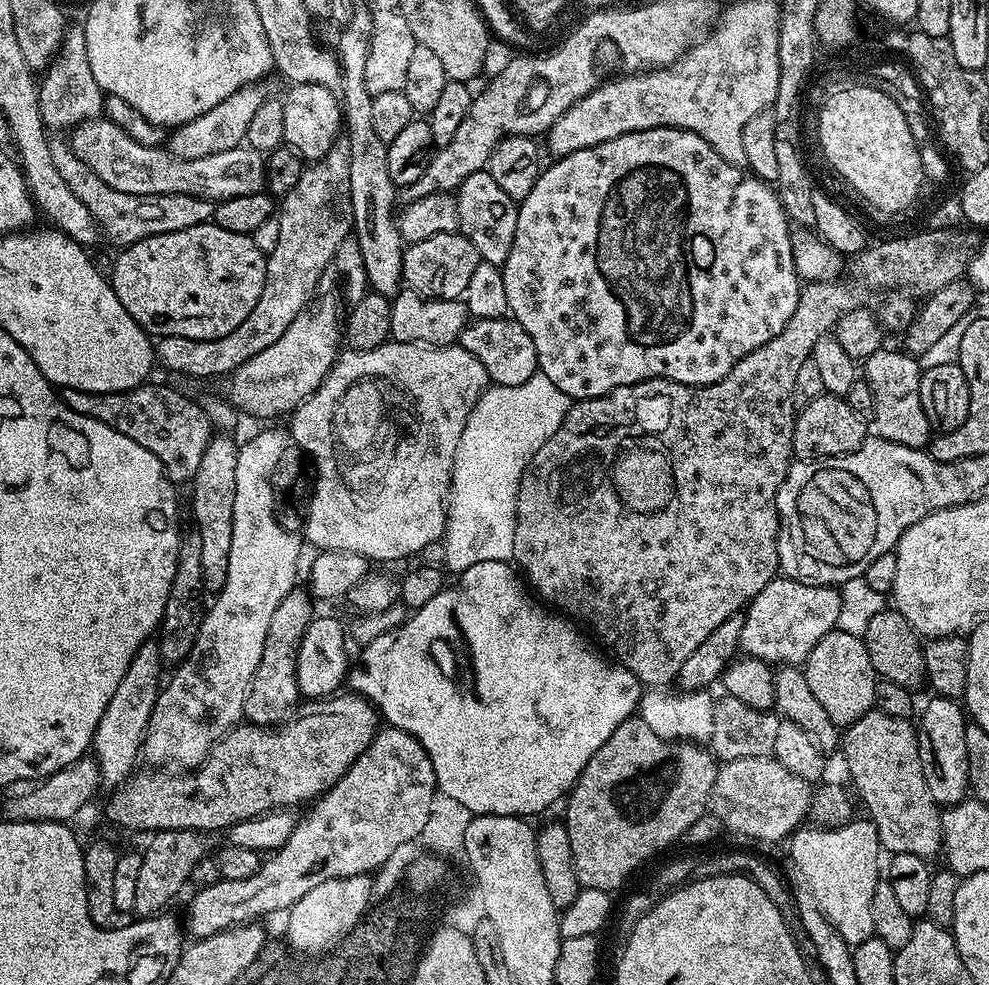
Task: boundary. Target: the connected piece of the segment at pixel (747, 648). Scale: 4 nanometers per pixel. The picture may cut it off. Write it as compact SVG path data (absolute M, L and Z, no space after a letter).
M787 578L774 579L752 599L743 613L740 652L773 666L803 665L810 650L814 650L820 639L837 627L842 602L839 587L803 584Z

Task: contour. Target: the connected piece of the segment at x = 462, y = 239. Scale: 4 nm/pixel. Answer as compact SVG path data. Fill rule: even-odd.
M457 230L434 234L434 238L422 238L422 242L414 242L404 249L402 258L402 274L404 284L421 296L433 300L459 300L464 295L466 286L470 286L470 277L482 263L478 250L474 250L474 242Z

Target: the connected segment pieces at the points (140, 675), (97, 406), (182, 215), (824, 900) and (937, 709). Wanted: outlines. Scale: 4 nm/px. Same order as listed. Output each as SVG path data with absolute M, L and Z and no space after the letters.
M149 638L130 662L122 682L118 686L114 698L110 698L110 706L106 706L106 714L98 722L98 730L92 739L91 751L100 767L100 782L105 789L115 790L137 771L136 759L139 761L144 747L144 733L148 730L150 714L160 697L162 676L160 680L160 646L155 639Z
M145 382L129 392L87 392L86 390L74 390L73 388L59 389L60 398L70 410L78 414L86 414L86 418L94 418L114 430L118 434L126 434L126 438L134 438L138 446L146 446L162 462L164 471L171 483L187 485L198 474L198 466L202 463L202 454L206 454L206 446L212 441L214 435L213 422L209 420L203 407L195 404L188 396L183 396L176 388L167 388L164 384L152 384Z
M67 143L52 144L54 154L54 166L58 174L70 186L74 198L90 210L97 229L115 246L127 246L138 242L142 238L150 238L158 234L170 234L174 230L186 230L190 226L207 224L213 219L213 201L206 198L196 198L190 194L158 194L157 196L135 196L134 194L122 194L122 190L114 190L114 186L106 186L86 162L82 162L72 153Z
M856 818L841 828L801 826L792 833L791 844L792 860L808 883L821 915L849 945L869 940L874 934L870 902L874 902L874 886L882 878L882 849L876 825L867 818Z
M932 696L918 719L920 757L926 786L931 797L941 807L960 804L969 793L969 758L966 756L966 732L968 716L963 705L953 697Z

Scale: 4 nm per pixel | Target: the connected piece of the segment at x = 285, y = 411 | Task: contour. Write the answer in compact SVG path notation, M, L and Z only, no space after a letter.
M318 304L300 312L274 346L266 346L262 354L254 354L254 358L241 368L235 368L227 377L226 399L245 417L257 416L260 420L268 420L271 416L287 417L328 377L342 351L342 320L336 317L334 305Z

